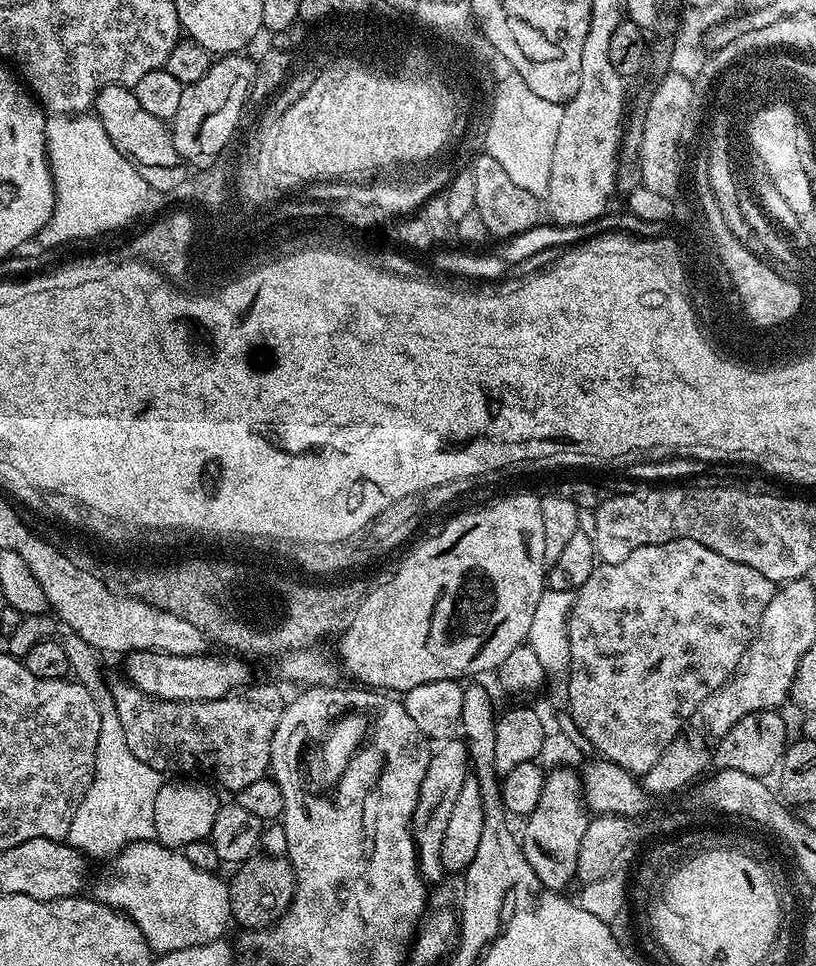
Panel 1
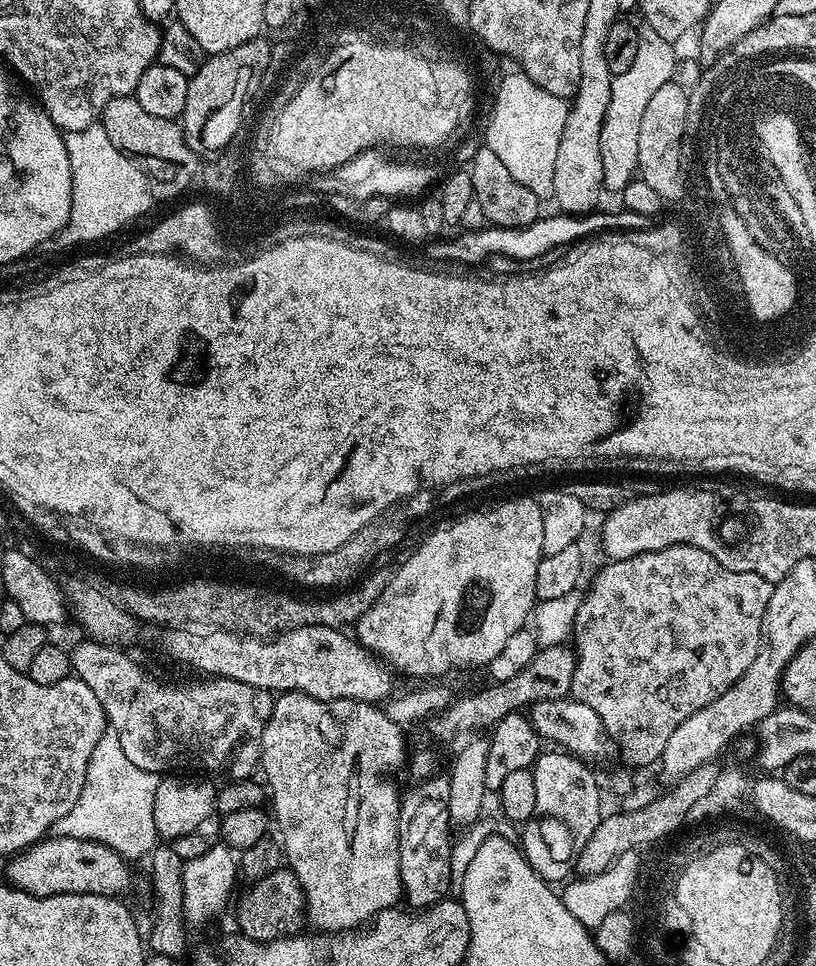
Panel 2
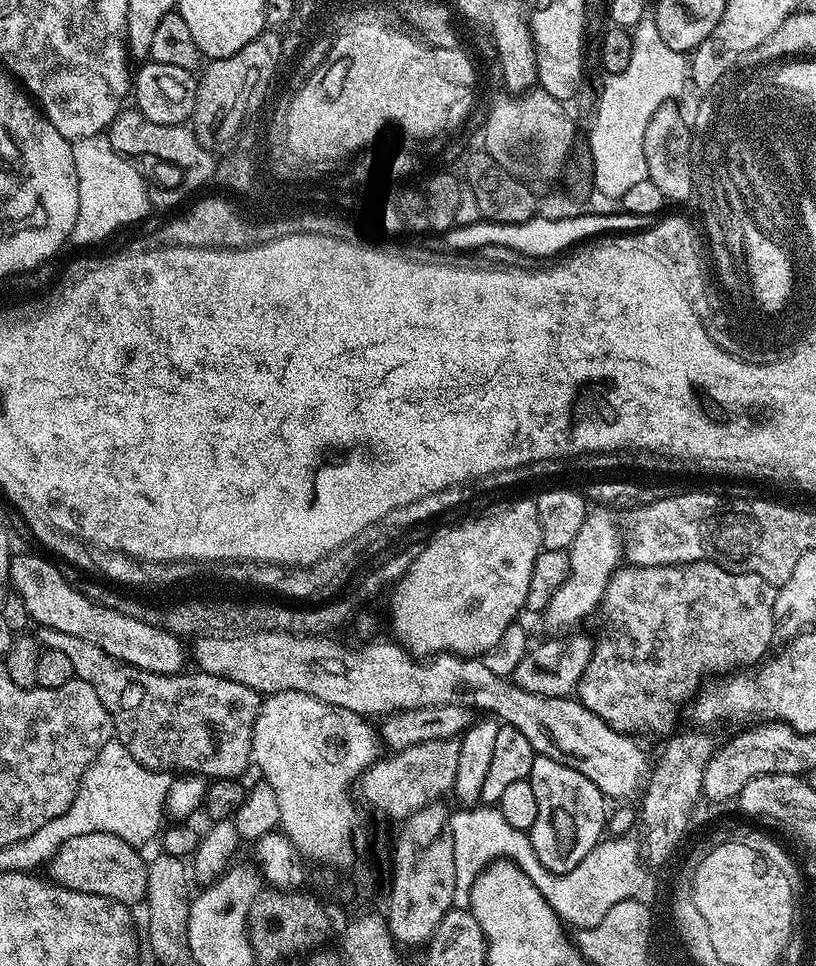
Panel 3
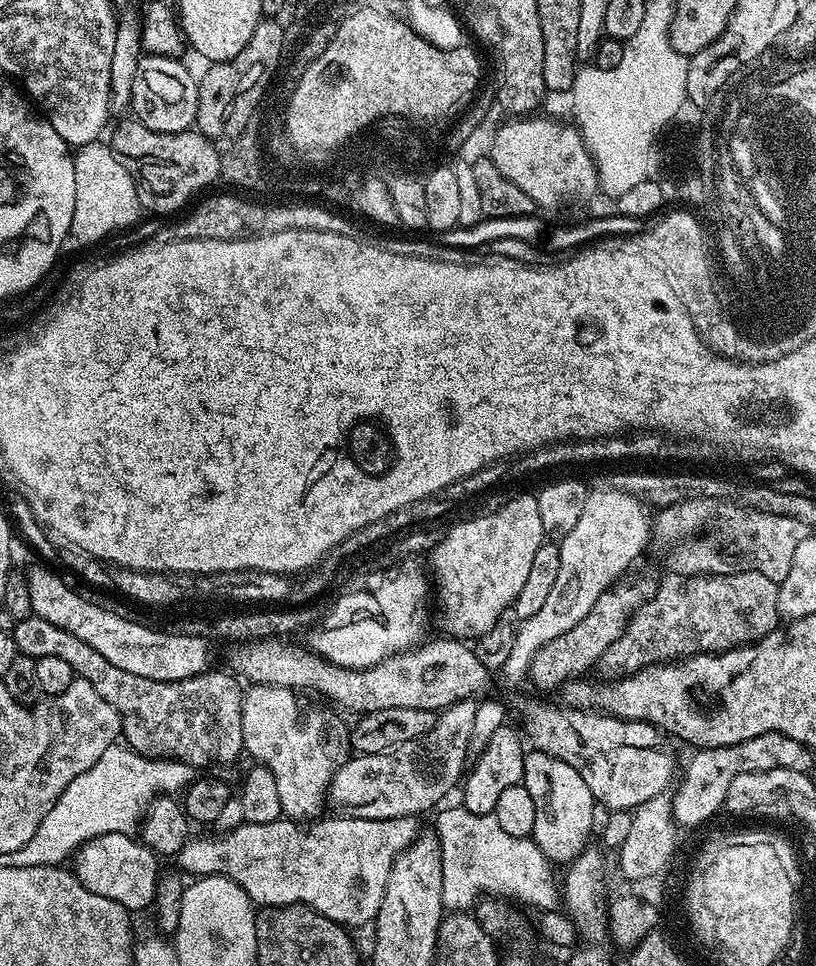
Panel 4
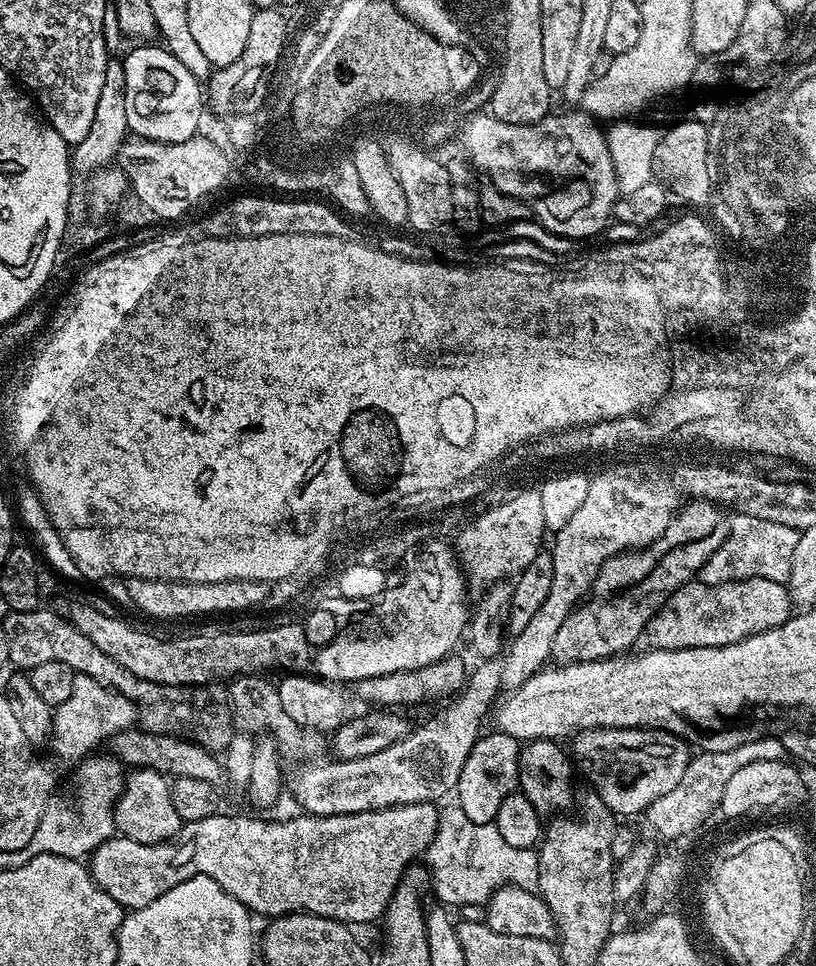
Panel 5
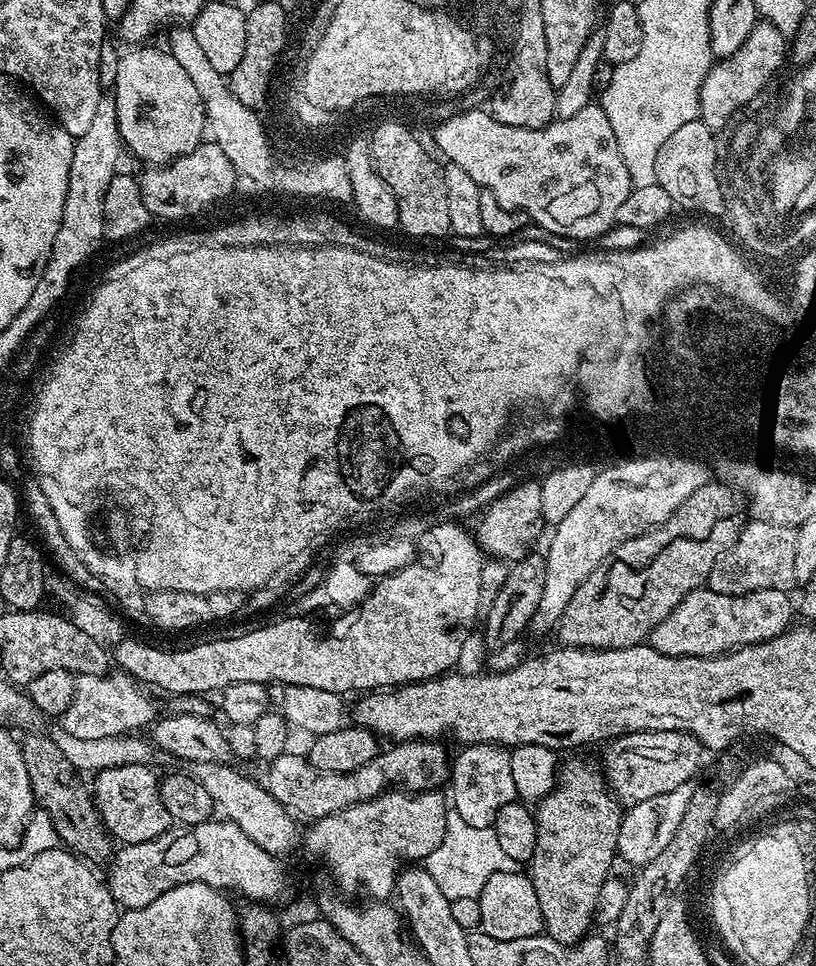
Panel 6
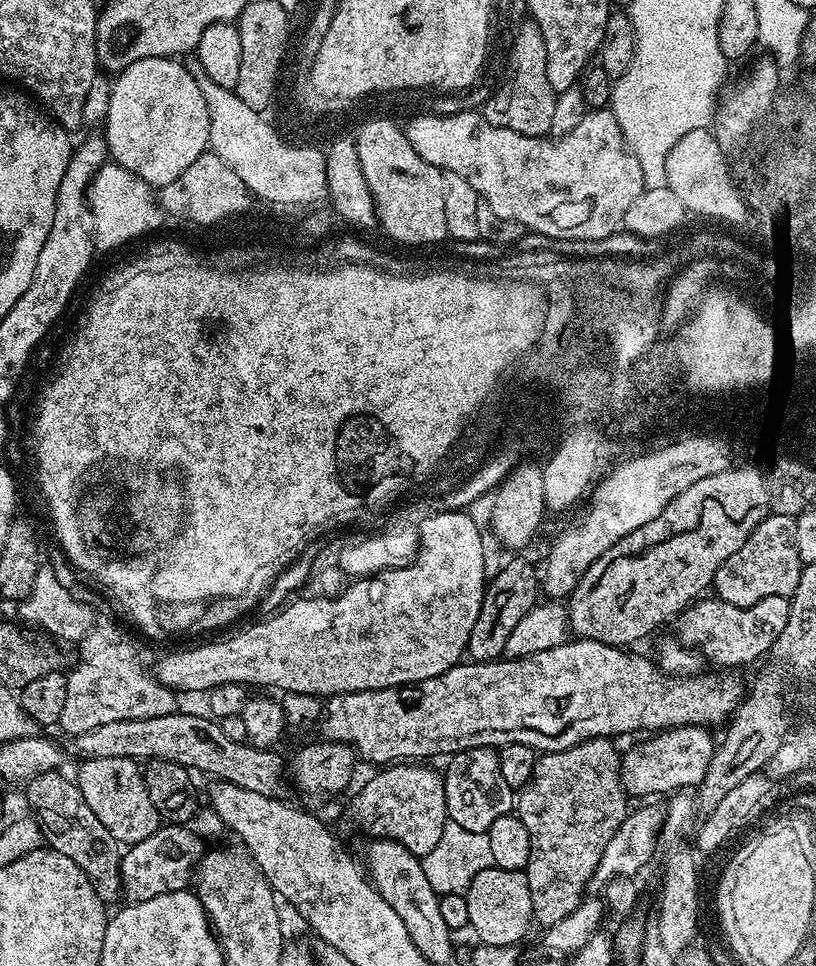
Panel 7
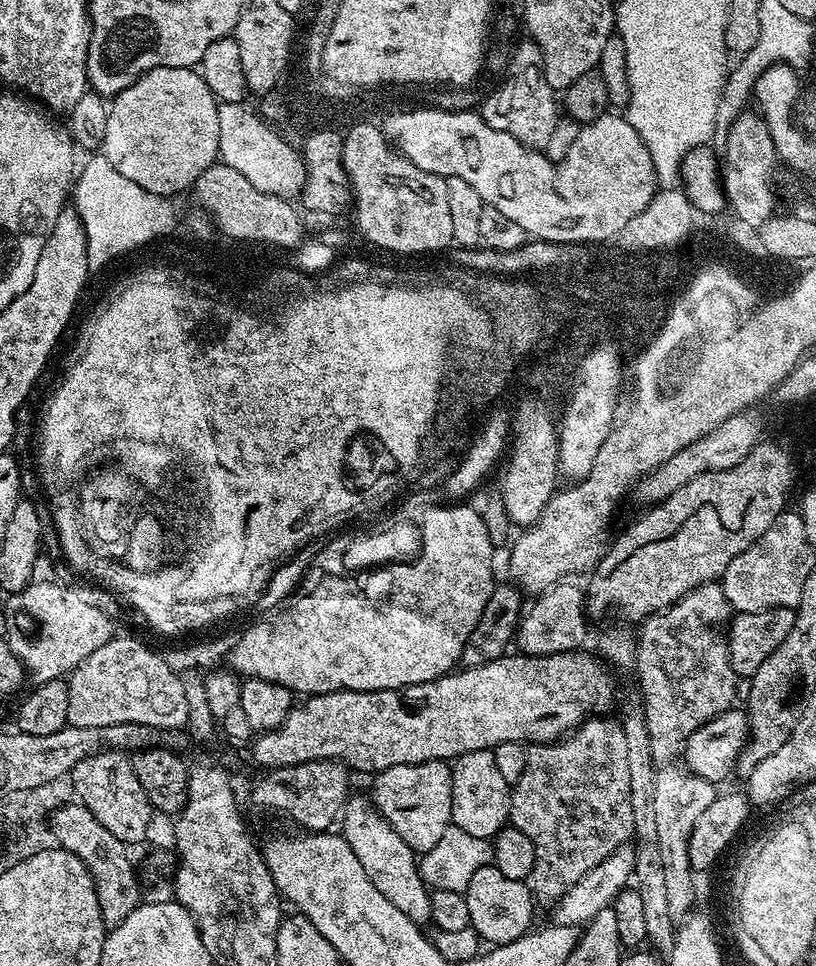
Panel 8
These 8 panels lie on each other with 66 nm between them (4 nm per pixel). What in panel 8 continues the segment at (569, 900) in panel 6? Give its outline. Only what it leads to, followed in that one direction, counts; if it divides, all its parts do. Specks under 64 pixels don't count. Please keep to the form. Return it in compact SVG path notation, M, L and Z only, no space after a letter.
M589 718L575 732L546 744L527 749L528 757L522 774L511 785L512 801L508 818L511 827L522 830L534 845L534 870L530 877L533 897L541 904L555 905L598 862L618 846L633 839L634 815L630 798L630 767L626 734L619 719Z

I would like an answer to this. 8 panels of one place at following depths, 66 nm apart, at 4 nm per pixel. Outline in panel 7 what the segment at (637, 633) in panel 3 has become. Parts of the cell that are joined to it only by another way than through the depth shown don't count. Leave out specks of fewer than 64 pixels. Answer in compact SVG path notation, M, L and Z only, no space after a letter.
M786 596L762 598L754 606L734 606L719 598L701 598L688 605L675 621L675 639L685 648L699 650L716 663L736 668L739 664L752 664L756 659L767 657L778 634L786 630L790 618L790 600Z

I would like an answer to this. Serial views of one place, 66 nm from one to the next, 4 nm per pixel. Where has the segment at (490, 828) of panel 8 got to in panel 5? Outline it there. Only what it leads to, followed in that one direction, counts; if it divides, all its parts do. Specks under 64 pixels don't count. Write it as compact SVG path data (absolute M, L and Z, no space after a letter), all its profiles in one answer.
M499 730L481 735L466 758L466 766L462 766L462 778L458 778L455 799L458 806L470 818L470 822L491 824L498 814L498 806L502 806L502 798L517 791L520 782L520 750L521 741L510 734Z

